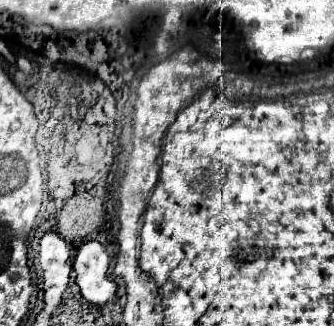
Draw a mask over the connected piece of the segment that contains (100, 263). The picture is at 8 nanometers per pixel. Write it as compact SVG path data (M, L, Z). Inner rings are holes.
M84 241L78 247L72 269L76 273L76 283L86 301L102 305L108 303L116 293L116 283L108 279L110 257L102 243Z

